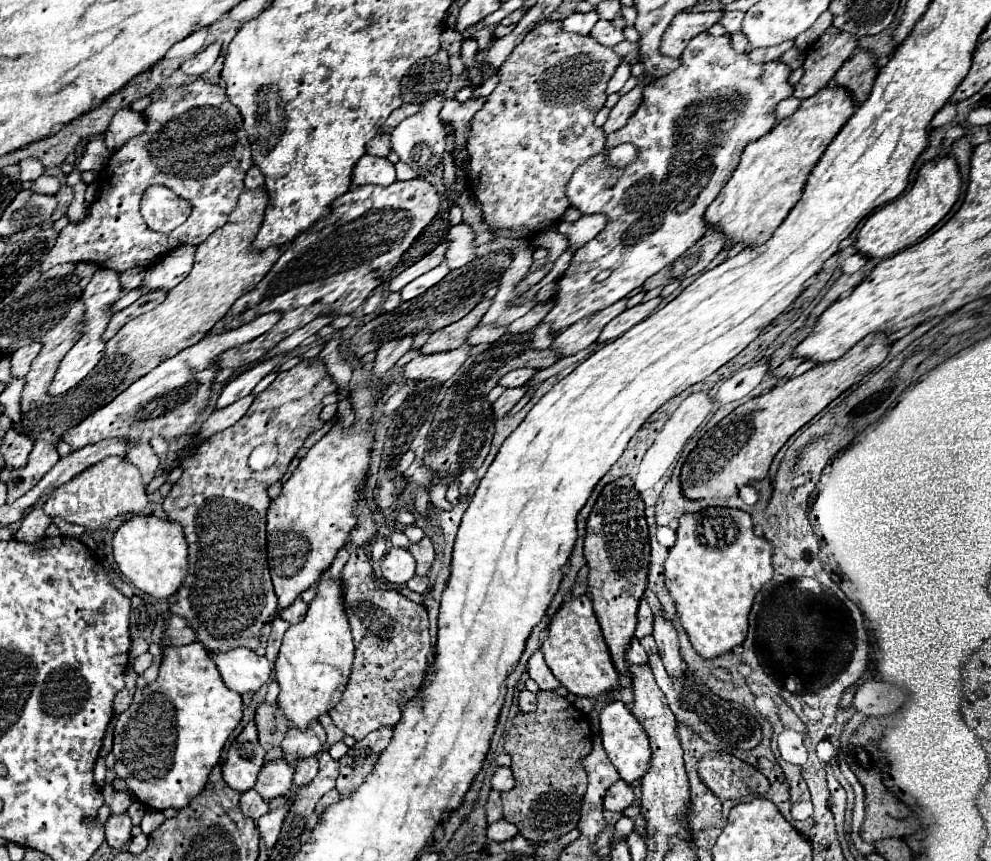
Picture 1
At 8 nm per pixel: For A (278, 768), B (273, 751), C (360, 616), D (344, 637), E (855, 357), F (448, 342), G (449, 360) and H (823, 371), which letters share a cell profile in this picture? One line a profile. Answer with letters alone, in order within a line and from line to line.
A
B
C
D
E H
F
G

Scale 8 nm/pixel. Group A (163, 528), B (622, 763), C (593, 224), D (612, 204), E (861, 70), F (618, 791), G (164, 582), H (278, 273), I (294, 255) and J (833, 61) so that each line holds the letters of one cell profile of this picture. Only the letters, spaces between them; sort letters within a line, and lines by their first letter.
A G
B
C
D
E
F
H I
J

